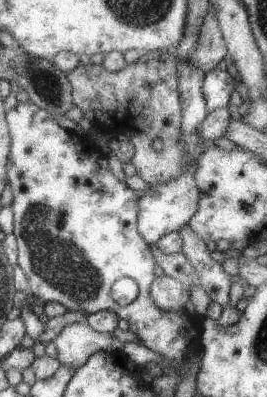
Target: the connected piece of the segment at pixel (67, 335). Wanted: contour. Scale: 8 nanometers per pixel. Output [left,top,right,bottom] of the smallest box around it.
[53,323,124,369]

